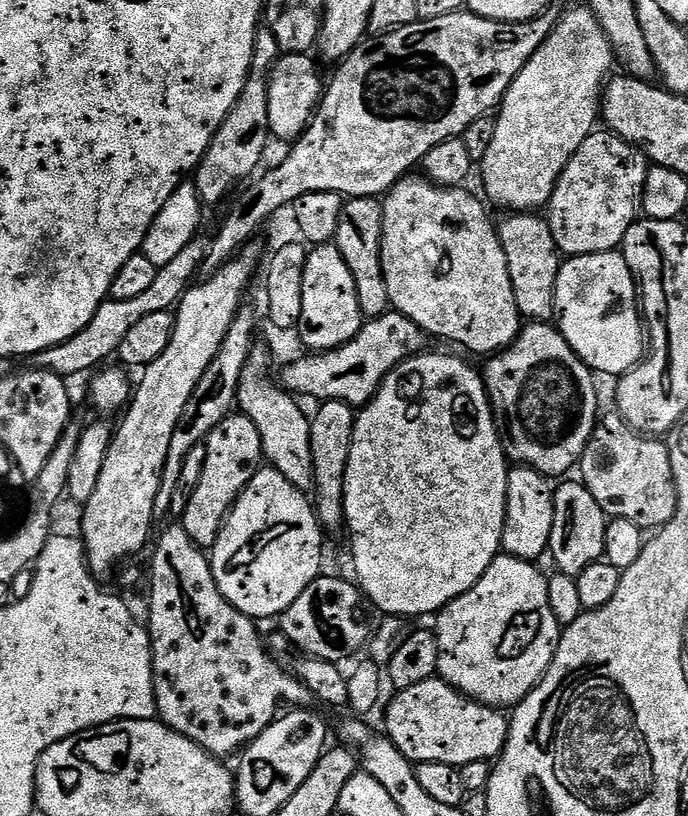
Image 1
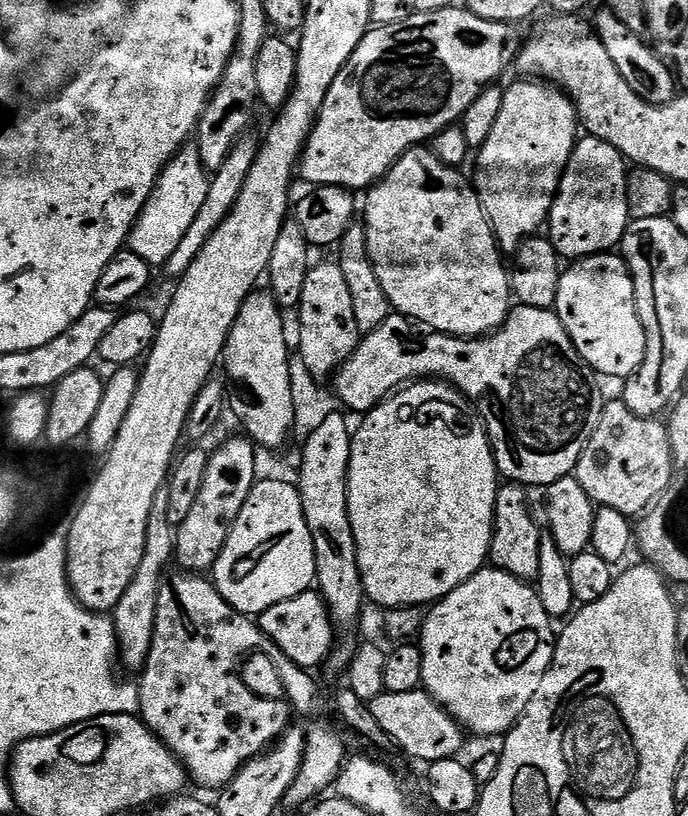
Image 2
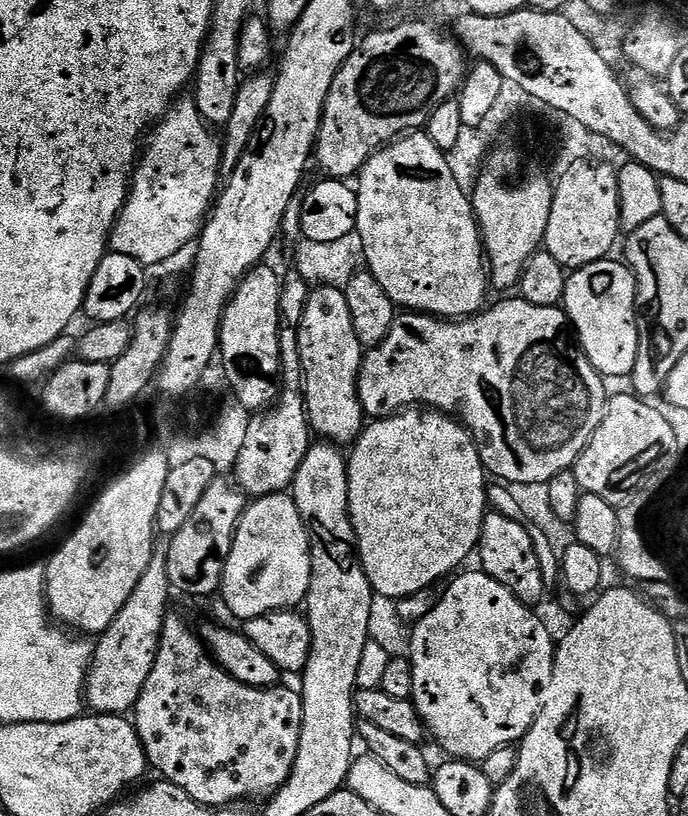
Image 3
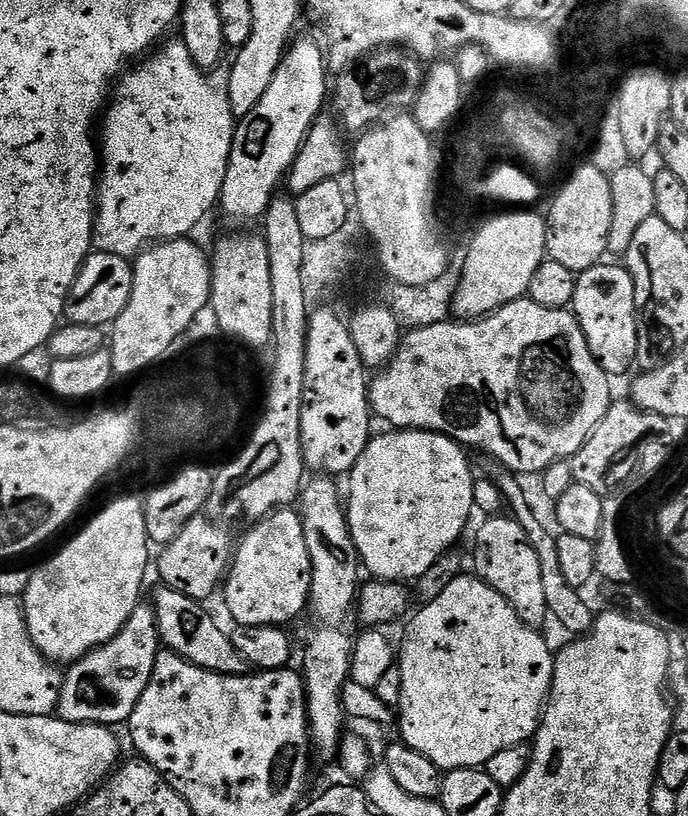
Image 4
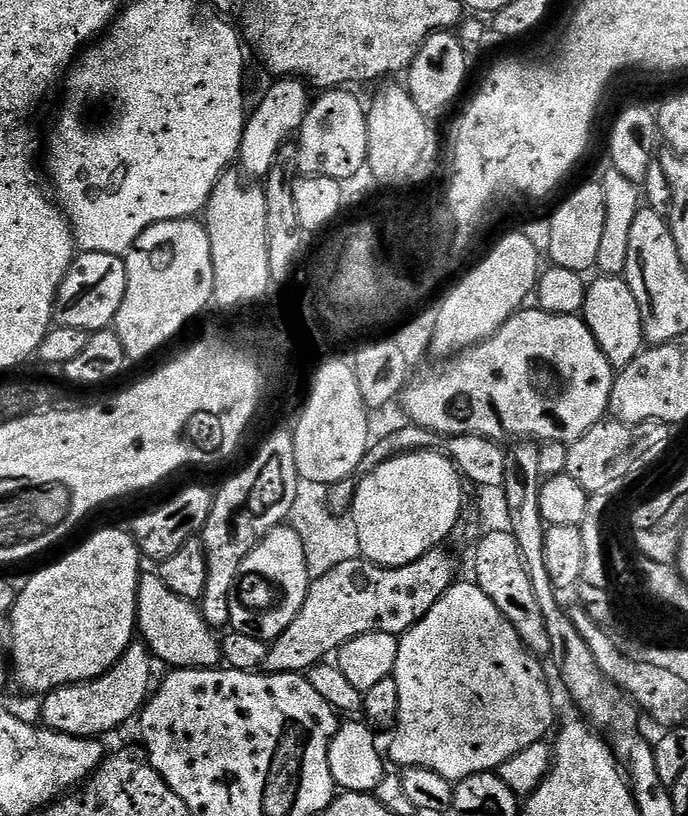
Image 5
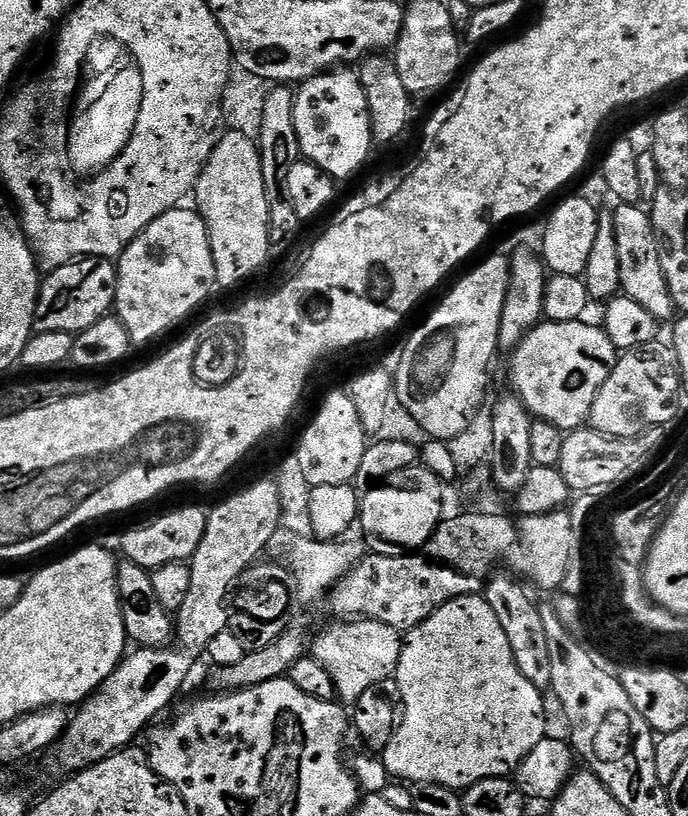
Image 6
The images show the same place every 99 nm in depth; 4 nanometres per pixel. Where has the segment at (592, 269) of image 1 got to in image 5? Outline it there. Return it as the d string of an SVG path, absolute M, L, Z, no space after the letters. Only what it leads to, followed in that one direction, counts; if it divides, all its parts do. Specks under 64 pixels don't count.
M597 275L596 281L588 284L588 293L582 319L587 324L602 354L612 363L613 369L619 370L630 366L639 352L646 347L644 331L642 330L642 314L638 310L638 301L630 290L630 286L618 276Z

